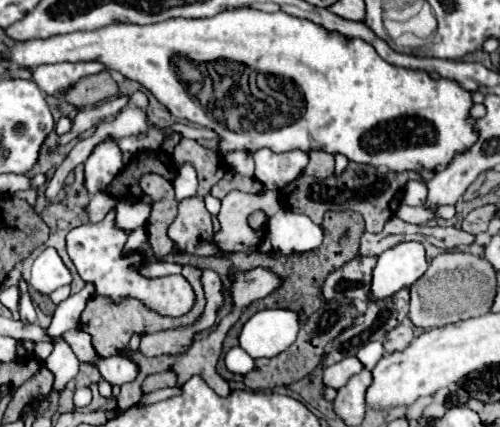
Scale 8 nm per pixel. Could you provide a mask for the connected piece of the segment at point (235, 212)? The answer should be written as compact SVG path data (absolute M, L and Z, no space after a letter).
M264 190L262 194L246 194L246 192L228 192L228 196L222 198L222 208L220 208L220 214L218 214L218 220L220 220L220 234L214 236L214 242L216 246L226 254L226 256L232 256L236 252L258 252L262 240L264 240L264 228L258 228L254 230L250 224L248 224L248 218L252 212L256 210L262 210L268 216L272 216L272 212L278 212L282 208L282 202L280 202L280 194L276 190Z

